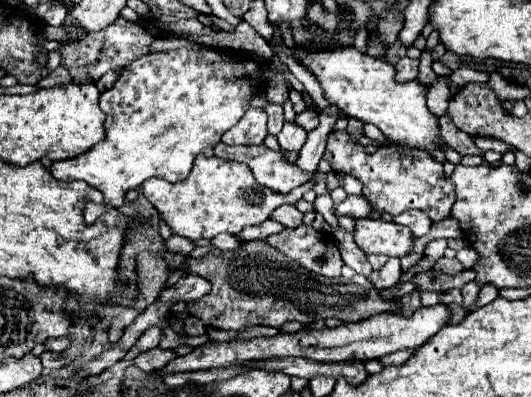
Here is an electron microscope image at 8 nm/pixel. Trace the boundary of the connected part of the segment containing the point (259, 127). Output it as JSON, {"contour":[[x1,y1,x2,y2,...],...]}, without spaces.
{"contour":[[249,108,245,116,223,134,223,142,229,146,263,144,267,136,267,112,263,108]]}

